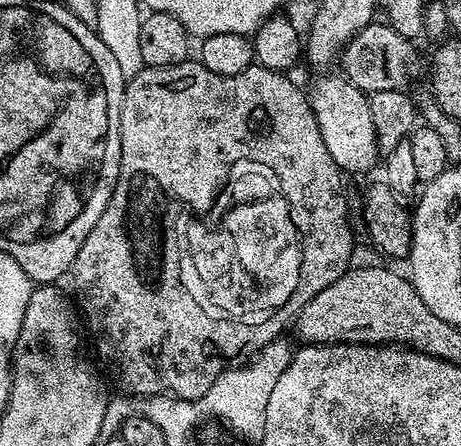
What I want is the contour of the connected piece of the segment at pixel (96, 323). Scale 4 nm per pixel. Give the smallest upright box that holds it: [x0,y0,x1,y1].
[69,58,354,402]

